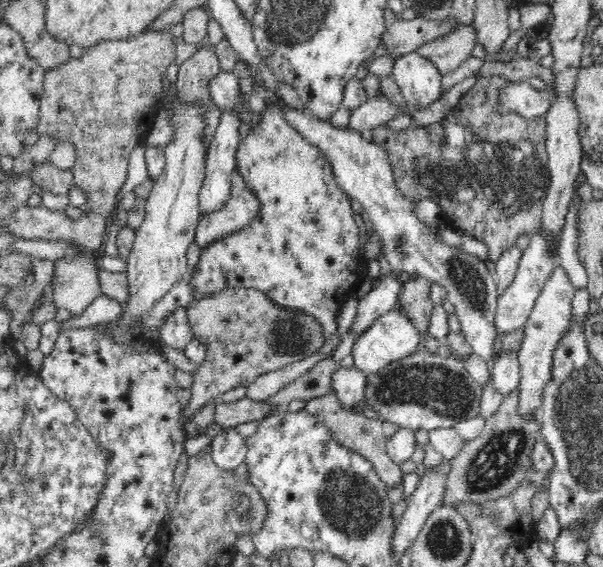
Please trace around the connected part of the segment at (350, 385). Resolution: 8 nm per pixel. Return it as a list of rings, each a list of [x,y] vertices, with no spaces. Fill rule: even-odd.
[[[341,367],[332,374],[332,392],[347,408],[358,406],[364,400],[364,390],[368,386],[367,373],[359,368]]]

